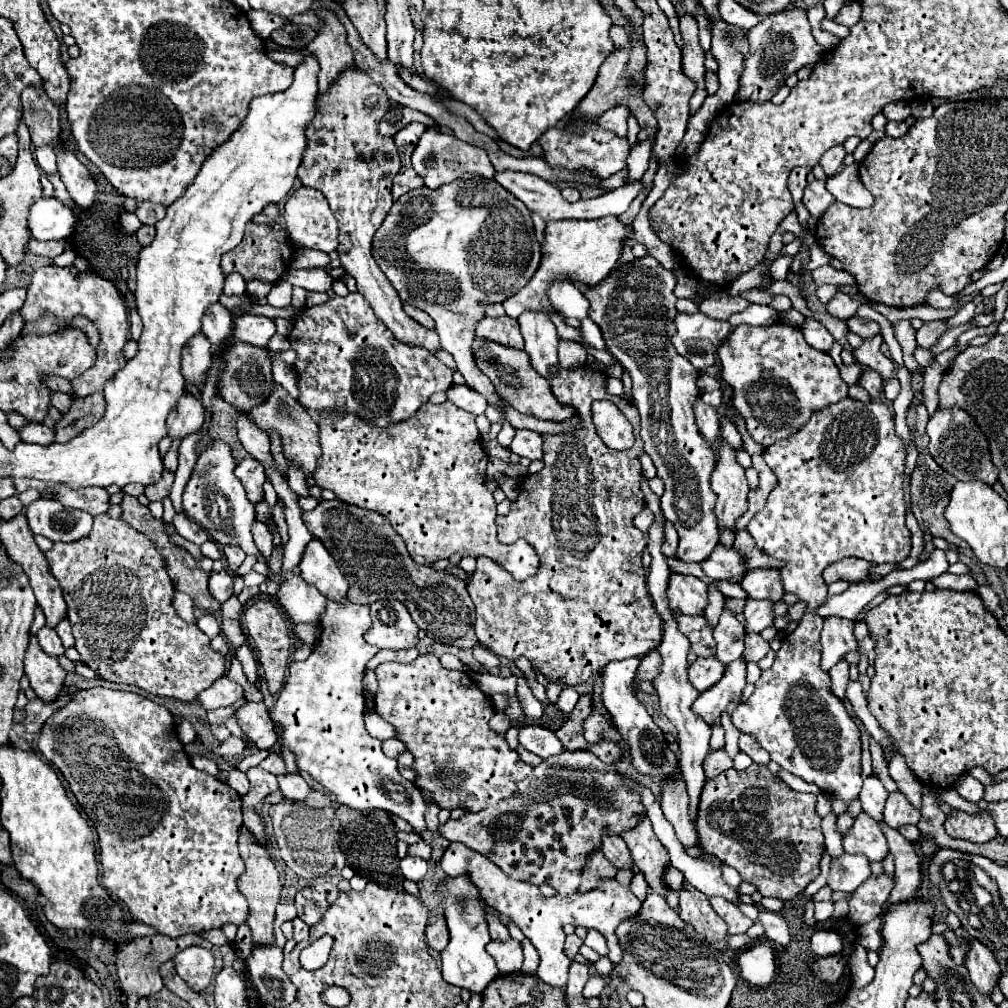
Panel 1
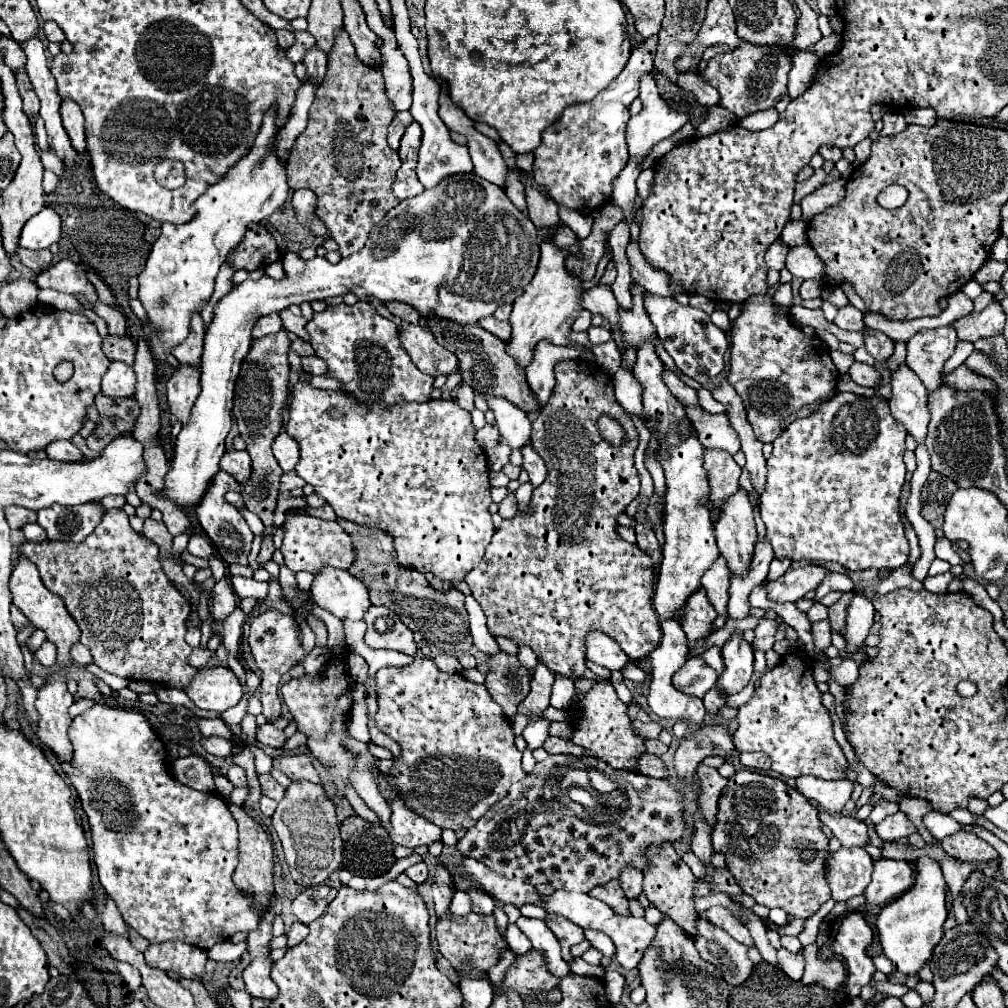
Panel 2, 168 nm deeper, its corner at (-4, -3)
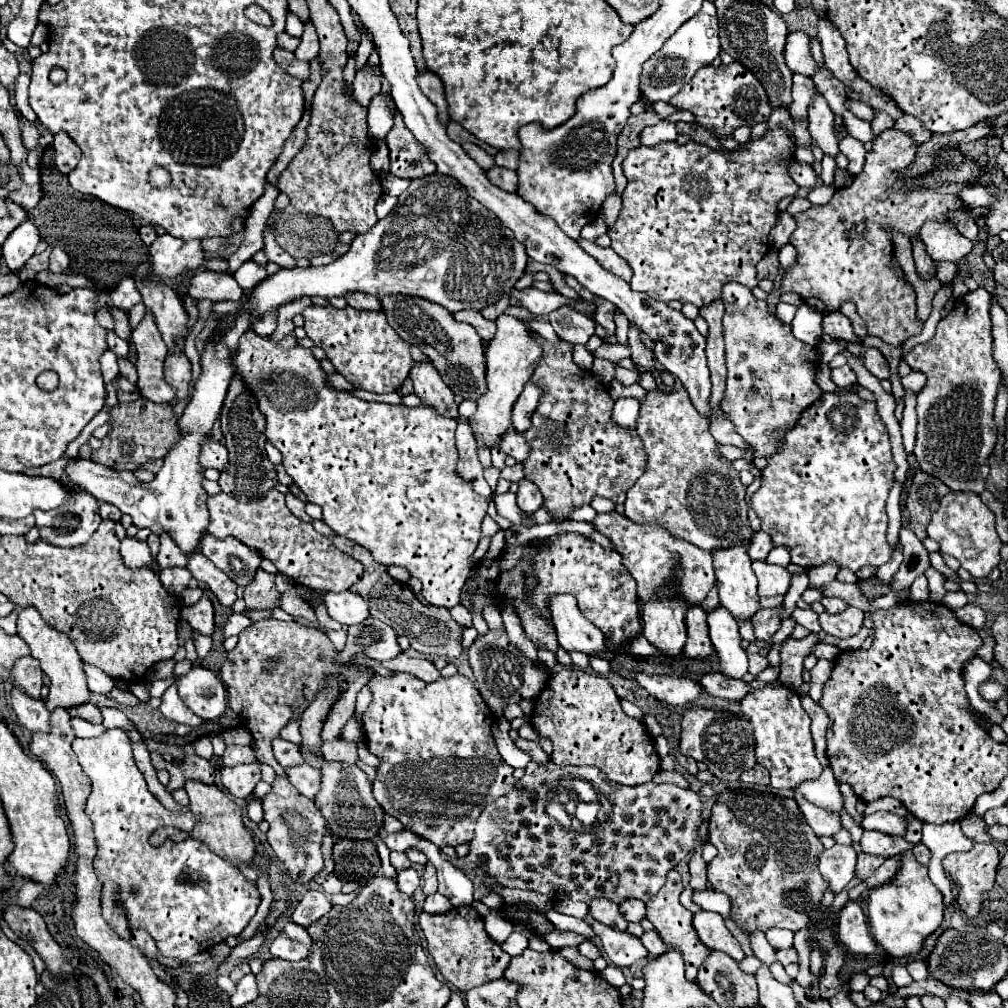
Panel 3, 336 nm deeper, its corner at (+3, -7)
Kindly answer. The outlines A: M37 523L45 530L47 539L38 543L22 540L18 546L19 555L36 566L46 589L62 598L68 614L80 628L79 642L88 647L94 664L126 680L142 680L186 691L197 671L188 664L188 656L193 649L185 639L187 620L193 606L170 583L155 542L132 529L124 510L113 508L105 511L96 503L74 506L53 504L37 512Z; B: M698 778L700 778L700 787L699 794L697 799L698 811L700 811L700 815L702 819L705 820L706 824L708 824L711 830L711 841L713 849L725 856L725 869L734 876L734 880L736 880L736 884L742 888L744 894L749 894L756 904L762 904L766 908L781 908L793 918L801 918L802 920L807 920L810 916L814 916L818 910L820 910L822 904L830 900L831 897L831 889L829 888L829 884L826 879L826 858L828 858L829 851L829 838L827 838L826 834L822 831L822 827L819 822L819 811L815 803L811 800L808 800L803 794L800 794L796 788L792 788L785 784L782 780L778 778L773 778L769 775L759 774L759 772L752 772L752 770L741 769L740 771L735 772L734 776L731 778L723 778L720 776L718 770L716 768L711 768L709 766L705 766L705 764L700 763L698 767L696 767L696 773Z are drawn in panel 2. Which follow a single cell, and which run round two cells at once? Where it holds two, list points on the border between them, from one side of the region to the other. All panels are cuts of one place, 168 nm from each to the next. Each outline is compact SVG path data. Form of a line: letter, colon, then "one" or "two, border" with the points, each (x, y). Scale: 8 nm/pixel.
A: two, border (105, 511), (101, 520), (82, 541), (71, 542), (68, 540), (47, 539)
B: two, border (727, 778), (717, 802), (716, 821), (713, 831)

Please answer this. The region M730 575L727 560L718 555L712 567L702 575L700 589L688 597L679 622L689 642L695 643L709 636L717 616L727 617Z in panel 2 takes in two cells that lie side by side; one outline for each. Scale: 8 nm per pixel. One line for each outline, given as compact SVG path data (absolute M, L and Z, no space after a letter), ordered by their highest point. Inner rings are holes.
M718 555L712 567L702 575L700 585L706 591L708 601L713 604L717 614L727 617L731 571L727 560Z
M703 588L688 597L683 610L681 622L682 630L688 641L695 643L700 638L706 638L714 630L714 619L719 616L713 604L708 601L707 593Z

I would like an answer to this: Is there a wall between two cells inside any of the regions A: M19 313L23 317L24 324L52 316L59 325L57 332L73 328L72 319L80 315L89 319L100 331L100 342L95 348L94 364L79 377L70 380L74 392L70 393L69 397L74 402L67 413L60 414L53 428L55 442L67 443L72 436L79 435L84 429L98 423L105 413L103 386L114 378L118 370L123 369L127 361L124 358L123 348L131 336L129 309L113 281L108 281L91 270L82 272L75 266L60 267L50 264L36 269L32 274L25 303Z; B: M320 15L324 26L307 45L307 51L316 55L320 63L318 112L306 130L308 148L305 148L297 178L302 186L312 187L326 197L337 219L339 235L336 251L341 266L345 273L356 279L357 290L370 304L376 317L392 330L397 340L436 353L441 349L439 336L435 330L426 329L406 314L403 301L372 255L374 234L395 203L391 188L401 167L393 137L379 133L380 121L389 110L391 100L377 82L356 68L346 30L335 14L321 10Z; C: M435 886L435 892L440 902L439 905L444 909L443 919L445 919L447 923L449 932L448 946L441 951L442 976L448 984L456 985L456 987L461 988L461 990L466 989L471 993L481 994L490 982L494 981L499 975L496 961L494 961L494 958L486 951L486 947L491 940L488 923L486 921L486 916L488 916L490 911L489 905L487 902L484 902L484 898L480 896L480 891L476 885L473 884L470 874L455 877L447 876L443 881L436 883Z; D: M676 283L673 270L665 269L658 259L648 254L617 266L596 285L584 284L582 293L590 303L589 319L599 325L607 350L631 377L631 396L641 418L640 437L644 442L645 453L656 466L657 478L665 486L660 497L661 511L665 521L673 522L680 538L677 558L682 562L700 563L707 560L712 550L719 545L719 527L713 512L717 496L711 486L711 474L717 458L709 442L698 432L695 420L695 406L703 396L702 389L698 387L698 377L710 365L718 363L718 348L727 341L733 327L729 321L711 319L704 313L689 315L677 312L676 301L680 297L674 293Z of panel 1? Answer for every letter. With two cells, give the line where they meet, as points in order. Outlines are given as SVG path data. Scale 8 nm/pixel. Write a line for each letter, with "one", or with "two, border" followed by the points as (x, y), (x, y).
A: two, border (102, 391), (98, 390), (74, 401)
B: two, border (355, 68), (348, 68), (343, 71), (326, 92), (319, 94)
C: one
D: two, border (677, 312), (673, 318), (676, 330), (671, 342), (682, 356), (703, 370)

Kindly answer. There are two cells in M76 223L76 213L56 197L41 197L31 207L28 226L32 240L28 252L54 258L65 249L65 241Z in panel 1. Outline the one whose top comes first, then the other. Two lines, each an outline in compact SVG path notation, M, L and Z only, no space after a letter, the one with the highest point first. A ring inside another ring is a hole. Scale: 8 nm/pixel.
M41 197L31 207L28 226L37 241L65 240L76 223L76 213L56 197Z
M32 238L28 243L28 252L49 258L59 256L64 249L65 240L37 241Z

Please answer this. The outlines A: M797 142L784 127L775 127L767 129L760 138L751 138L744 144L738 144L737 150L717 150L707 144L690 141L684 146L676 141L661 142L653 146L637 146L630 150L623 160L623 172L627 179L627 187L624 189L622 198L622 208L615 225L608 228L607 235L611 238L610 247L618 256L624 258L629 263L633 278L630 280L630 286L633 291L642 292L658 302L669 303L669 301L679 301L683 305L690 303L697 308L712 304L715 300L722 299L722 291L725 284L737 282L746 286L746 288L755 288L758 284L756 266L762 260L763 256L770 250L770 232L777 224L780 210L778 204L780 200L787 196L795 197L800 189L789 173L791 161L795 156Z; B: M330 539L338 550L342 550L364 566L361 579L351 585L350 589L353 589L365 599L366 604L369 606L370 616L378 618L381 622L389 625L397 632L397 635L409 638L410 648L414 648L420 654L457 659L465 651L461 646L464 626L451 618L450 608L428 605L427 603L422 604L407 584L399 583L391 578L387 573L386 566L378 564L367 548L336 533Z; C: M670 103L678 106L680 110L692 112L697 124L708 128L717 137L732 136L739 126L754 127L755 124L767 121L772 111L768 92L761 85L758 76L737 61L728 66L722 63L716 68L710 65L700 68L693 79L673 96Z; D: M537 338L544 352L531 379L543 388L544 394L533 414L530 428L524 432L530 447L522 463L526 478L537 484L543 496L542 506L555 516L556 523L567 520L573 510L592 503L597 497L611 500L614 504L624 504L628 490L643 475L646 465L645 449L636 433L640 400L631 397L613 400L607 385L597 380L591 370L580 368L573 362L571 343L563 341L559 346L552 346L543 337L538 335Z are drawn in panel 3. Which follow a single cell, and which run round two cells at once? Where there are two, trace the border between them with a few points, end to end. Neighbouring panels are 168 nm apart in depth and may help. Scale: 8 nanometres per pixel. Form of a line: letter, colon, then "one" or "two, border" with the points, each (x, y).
A: one
B: one
C: one
D: two, border (614, 400), (611, 409), (612, 419), (622, 427), (635, 431)

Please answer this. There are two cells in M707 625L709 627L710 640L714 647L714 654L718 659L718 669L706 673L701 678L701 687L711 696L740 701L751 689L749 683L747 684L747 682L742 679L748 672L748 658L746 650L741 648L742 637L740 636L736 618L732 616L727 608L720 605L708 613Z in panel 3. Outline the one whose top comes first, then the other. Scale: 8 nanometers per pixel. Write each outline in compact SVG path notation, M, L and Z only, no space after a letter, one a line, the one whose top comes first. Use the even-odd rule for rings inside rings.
M718 606L708 613L707 625L713 643L714 654L718 659L718 671L729 679L742 679L747 674L748 658L741 648L739 627L724 606Z
M718 670L706 673L700 684L711 696L735 701L740 701L751 690L745 680L729 679Z

